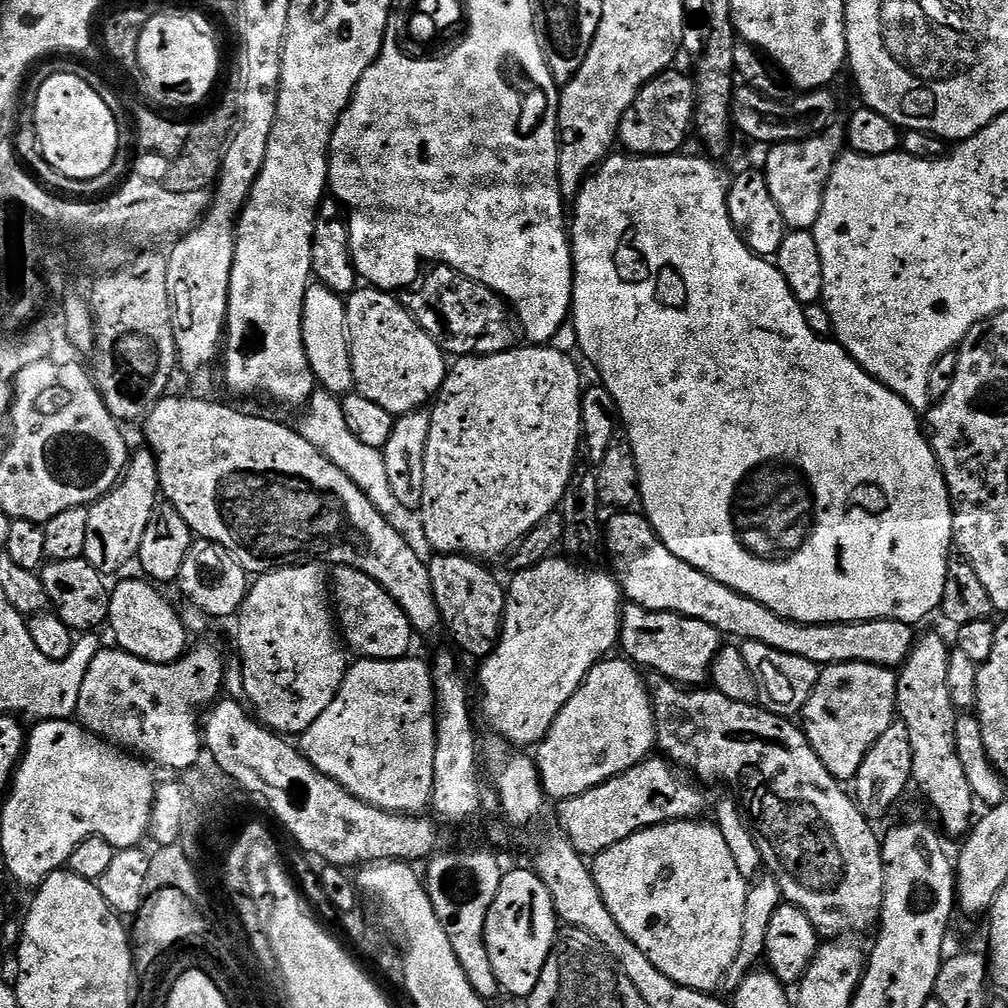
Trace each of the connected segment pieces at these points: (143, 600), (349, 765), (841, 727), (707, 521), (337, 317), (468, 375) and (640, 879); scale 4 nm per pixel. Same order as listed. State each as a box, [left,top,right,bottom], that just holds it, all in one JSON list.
[[107,579,190,664],[298,658,436,814],[802,664,897,781],[570,154,954,625],[302,282,354,394],[419,346,582,558],[600,820,750,993]]

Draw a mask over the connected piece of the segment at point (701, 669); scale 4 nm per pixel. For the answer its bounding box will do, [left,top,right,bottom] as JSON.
[619,602,722,686]

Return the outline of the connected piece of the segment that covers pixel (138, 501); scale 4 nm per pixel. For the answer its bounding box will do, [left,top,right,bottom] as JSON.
[83,451,161,572]

